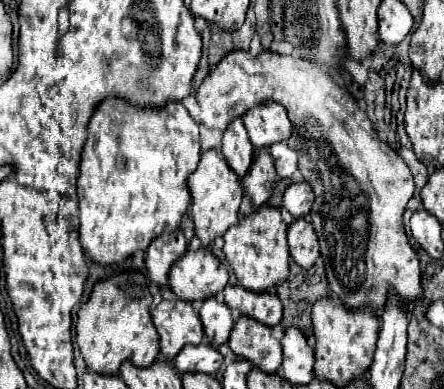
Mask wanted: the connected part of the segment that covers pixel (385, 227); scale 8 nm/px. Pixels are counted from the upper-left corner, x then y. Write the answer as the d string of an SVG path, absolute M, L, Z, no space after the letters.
M230 52L222 62L208 74L208 78L198 86L196 100L200 106L200 118L206 128L226 130L228 122L242 116L252 106L262 104L264 100L274 100L288 110L292 120L292 136L288 146L298 154L298 170L302 178L312 186L316 200L310 210L310 222L314 232L320 238L320 252L326 268L326 278L330 290L340 298L348 310L358 310L370 306L380 318L388 300L390 288L396 292L398 300L412 304L422 298L420 284L420 264L418 256L412 250L404 226L402 214L408 200L414 194L414 180L408 166L402 158L378 138L368 120L366 112L358 108L356 100L348 94L346 88L340 88L338 82L318 66L308 60L290 56L290 54L272 54L262 52L252 56L250 52Z

